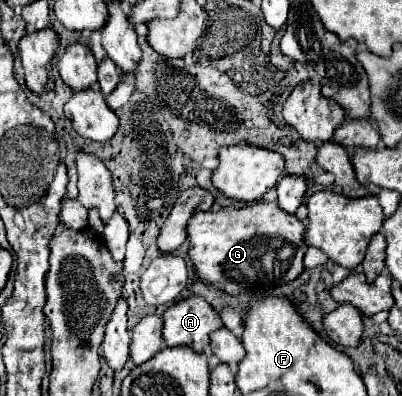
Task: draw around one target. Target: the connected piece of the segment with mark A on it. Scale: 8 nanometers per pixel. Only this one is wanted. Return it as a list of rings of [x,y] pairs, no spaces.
[[[203,297],[179,301],[163,315],[163,339],[167,347],[187,345],[193,351],[203,353],[209,347],[211,333],[221,327],[223,321],[219,313]]]

